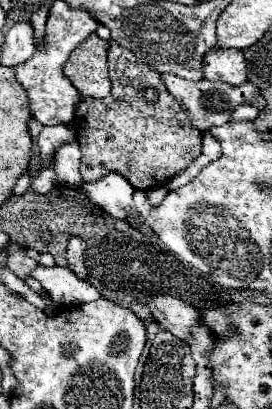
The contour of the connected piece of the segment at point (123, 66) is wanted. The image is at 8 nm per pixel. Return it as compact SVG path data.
M114 40L108 52L108 72L112 94L102 100L82 98L76 108L74 126L82 150L82 182L118 172L136 190L166 186L202 154L202 132L190 124L186 112L168 94L160 74Z

